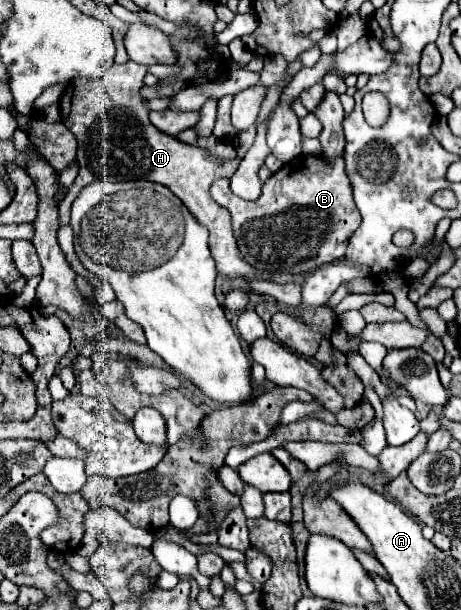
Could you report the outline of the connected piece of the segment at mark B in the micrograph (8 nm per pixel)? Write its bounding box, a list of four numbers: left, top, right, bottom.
[210,156,360,274]

